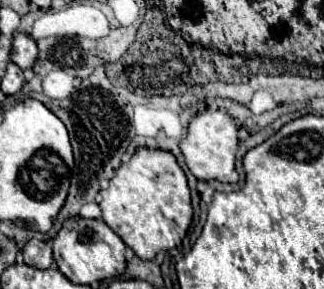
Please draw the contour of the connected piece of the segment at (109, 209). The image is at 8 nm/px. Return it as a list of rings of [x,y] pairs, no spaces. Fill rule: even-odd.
[[[137,149],[137,153],[123,163],[109,187],[101,191],[103,221],[135,251],[139,259],[153,259],[157,251],[179,245],[193,219],[187,177],[177,165],[175,157],[167,151]]]

